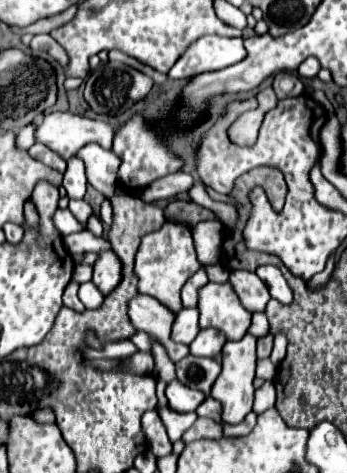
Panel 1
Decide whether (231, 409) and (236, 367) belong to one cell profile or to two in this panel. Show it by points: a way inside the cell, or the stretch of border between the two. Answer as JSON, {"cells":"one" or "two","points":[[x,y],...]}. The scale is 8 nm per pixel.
{"cells":"one","points":[[234,409]]}

